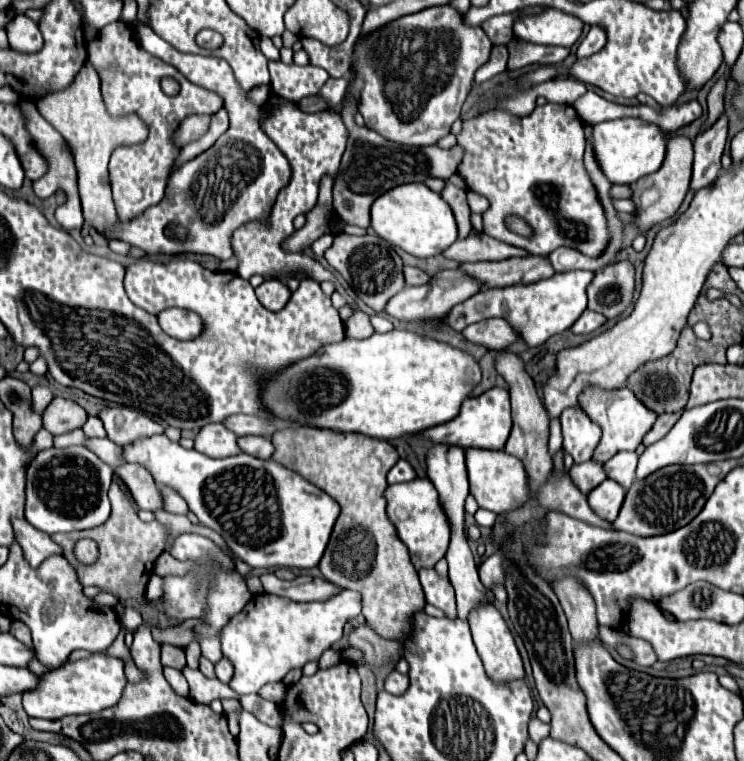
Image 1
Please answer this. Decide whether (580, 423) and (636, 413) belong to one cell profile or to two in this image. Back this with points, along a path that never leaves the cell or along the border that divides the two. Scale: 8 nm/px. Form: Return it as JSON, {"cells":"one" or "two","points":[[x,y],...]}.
{"cells":"two","points":[[579,407],[594,422],[597,422],[602,429],[600,443],[596,446],[592,459]]}

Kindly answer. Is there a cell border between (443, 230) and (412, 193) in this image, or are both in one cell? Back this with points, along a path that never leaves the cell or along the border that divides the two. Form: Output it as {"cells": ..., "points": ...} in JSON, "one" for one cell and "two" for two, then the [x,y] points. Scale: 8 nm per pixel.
{"cells":"one","points":[[427,214]]}

